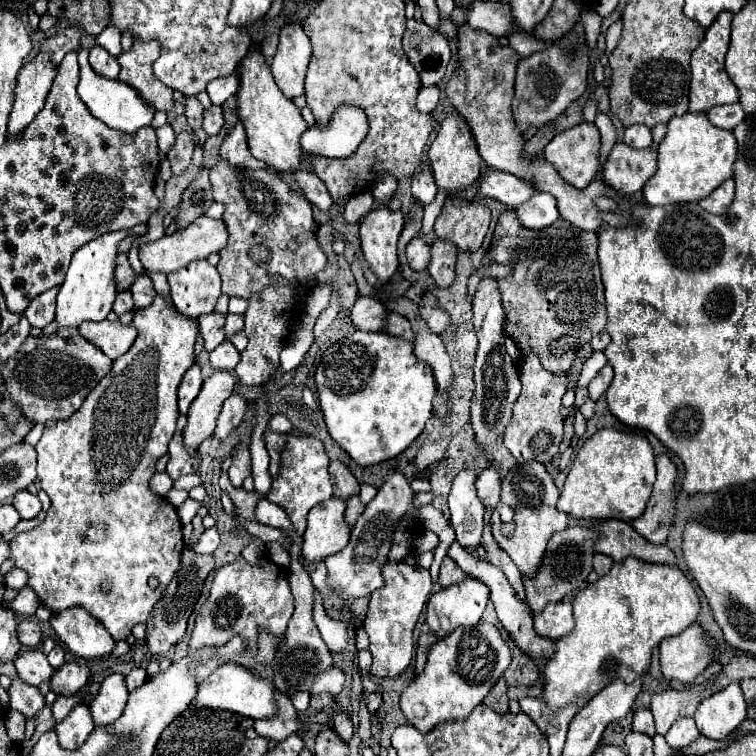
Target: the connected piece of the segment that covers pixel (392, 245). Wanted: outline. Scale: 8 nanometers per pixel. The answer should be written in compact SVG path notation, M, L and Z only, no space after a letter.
M387 207L383 209L377 209L377 211L371 211L363 223L361 223L361 229L359 229L359 235L361 235L361 251L363 251L363 257L369 265L369 269L377 275L379 281L389 281L393 277L393 273L397 271L397 239L399 239L399 233L403 231L403 213L401 211L389 211Z

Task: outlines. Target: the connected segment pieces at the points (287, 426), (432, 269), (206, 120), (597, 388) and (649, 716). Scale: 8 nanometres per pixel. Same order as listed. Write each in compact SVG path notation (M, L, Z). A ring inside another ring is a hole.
M283 413L273 415L273 417L271 417L271 421L269 421L269 431L277 431L277 433L289 433L291 429L293 429L293 425L291 425L291 421L287 419L287 415L283 415Z
M437 239L431 245L431 263L429 263L427 271L439 287L449 287L453 283L455 259L457 259L457 247L451 241Z
M211 105L209 109L205 109L205 115L203 115L203 129L207 131L207 135L217 135L223 127L223 111L221 107L217 105Z
M607 363L607 365L591 379L591 383L589 383L589 397L591 397L593 401L597 401L597 399L607 391L611 379L613 379L613 367Z
M639 709L633 715L633 731L645 733L649 737L655 735L655 723L653 723L653 713L651 709Z

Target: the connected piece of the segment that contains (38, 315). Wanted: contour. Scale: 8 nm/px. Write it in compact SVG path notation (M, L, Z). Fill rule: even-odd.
M59 287L49 289L49 291L37 295L37 297L29 303L29 307L25 309L23 315L29 319L31 327L39 327L39 329L43 329L45 325L49 325L49 323L53 321L53 315L55 315L55 307L53 307L53 303L55 303L57 291L59 291Z

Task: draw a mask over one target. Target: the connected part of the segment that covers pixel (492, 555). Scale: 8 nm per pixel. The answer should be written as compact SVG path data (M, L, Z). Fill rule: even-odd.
M485 525L485 529L483 529L481 545L483 545L483 549L487 551L487 561L491 561L493 565L497 565L497 567L505 573L505 577L507 577L509 585L513 585L513 587L515 587L517 597L519 597L519 599L527 605L525 589L523 589L523 581L521 581L521 573L519 573L517 565L511 561L511 557L509 557L509 555L507 555L507 553L499 547L499 543L495 541L495 537L491 535L491 527L489 527L489 525Z

